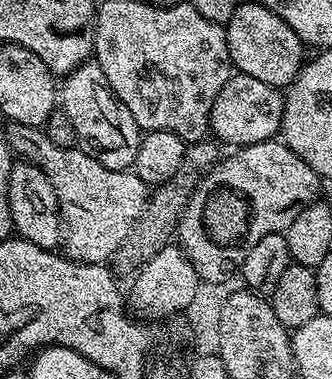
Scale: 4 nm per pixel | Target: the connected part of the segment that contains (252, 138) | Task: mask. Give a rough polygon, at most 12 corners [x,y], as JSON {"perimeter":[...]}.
{"perimeter":[[236,72],[208,117],[239,148],[280,133],[284,94]]}

